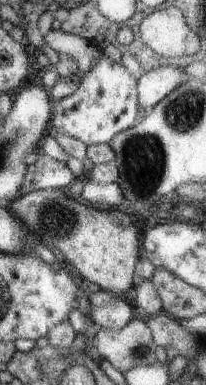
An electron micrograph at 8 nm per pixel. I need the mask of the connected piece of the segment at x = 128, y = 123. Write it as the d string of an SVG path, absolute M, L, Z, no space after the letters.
M99 53L99 59L81 77L75 92L57 103L51 103L53 111L49 123L52 135L67 135L81 141L85 146L95 143L108 144L113 135L138 123L142 114L137 103L138 81L123 64L117 65L107 55Z

